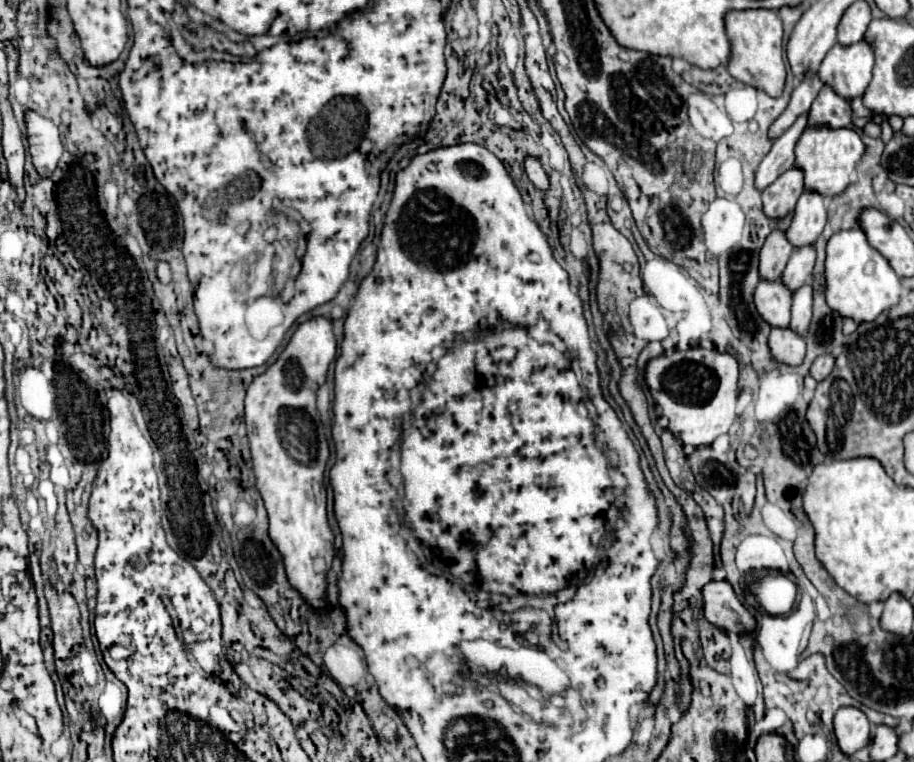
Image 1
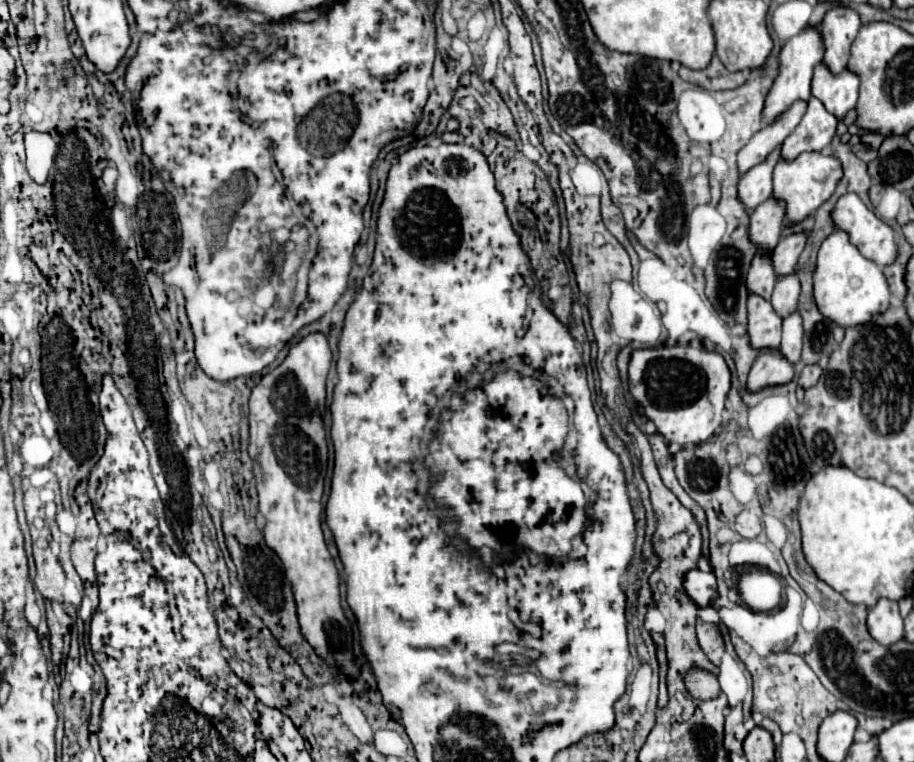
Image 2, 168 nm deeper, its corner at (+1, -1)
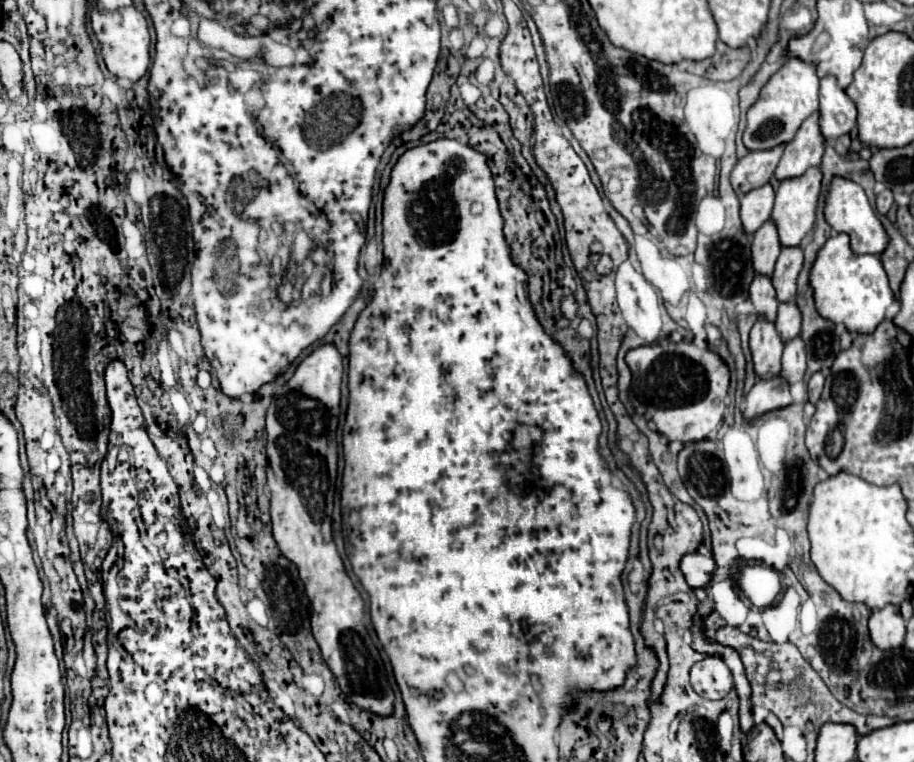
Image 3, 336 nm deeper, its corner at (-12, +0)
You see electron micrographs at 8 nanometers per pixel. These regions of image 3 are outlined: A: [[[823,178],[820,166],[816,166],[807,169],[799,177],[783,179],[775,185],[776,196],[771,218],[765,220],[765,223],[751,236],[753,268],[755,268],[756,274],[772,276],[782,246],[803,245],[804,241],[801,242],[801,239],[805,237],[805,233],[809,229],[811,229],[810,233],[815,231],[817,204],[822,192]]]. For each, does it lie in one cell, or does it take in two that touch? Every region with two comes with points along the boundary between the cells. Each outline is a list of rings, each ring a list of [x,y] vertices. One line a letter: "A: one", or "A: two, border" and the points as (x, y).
A: two, border (772, 217), (777, 231), (782, 245)

